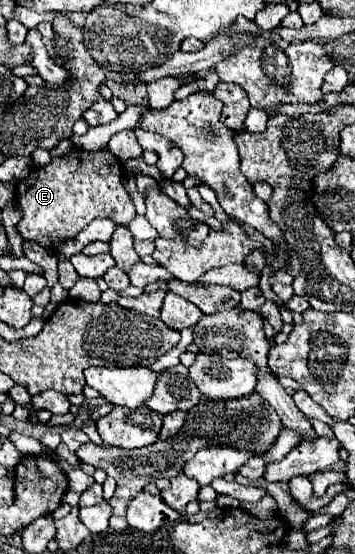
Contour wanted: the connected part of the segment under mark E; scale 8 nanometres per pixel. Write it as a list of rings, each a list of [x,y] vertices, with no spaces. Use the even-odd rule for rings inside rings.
[[[74,148],[66,156],[52,158],[50,164],[34,168],[28,178],[16,184],[16,202],[22,210],[22,220],[16,224],[16,230],[28,242],[36,242],[48,250],[58,250],[60,244],[76,238],[76,234],[82,232],[94,218],[108,218],[120,226],[126,226],[134,220],[136,210],[122,180],[124,180],[124,166],[118,160],[118,156],[112,154],[108,148],[102,148],[98,152]]]

